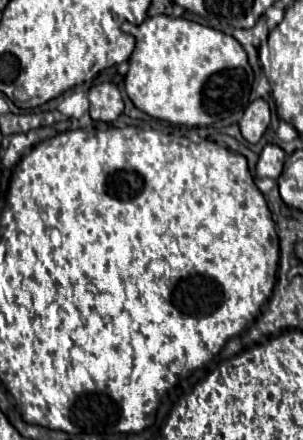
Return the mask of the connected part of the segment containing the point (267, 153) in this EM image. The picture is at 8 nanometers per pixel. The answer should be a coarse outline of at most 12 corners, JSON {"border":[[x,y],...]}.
{"border":[[276,144],[262,150],[258,178],[276,180],[282,172],[284,150]]}

